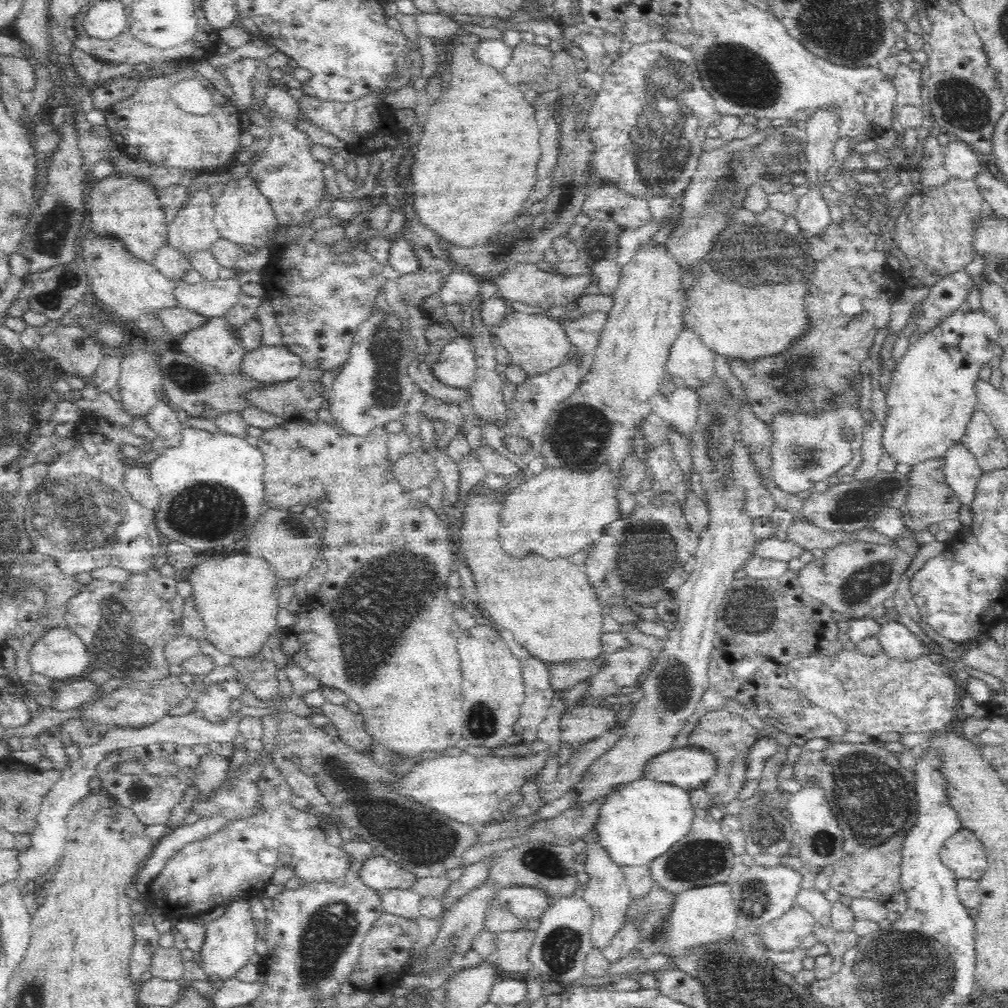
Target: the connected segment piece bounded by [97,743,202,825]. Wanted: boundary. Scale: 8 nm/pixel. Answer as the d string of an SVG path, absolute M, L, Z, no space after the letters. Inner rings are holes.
M157 743L146 747L135 747L128 752L118 752L114 758L118 760L116 764L110 764L110 758L108 758L98 766L97 776L102 781L101 788L106 790L109 797L113 797L118 803L132 808L138 819L145 825L168 825L172 810L182 804L182 796L186 794L186 790L190 786L194 786L198 766L202 762L202 758L196 756L190 746L181 746L177 743ZM160 759L170 759L176 766L177 772L172 775L160 775L146 772L132 774L120 771L122 764L126 764L126 762L146 764L146 762Z

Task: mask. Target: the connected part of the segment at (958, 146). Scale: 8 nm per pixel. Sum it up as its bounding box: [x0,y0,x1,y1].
[944,140,983,179]

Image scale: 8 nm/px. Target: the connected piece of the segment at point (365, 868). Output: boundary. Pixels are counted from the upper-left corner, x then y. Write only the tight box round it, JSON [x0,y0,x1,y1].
[358,854,416,892]

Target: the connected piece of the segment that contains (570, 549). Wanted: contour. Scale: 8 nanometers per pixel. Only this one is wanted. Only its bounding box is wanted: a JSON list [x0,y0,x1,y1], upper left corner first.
[502,464,626,556]

